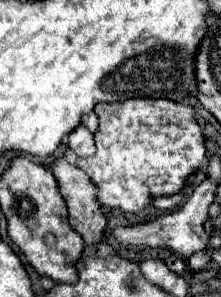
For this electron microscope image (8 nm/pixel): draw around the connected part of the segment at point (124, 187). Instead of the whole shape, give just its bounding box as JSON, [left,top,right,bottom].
[77,99,205,213]

